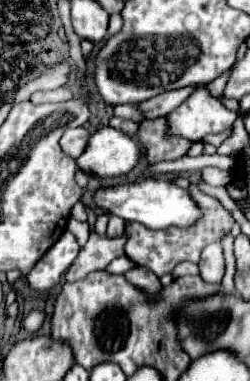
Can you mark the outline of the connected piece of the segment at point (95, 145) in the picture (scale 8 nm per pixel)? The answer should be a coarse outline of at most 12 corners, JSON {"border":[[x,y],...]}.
{"border":[[113,127],[91,135],[75,163],[103,179],[129,173],[143,149]]}

